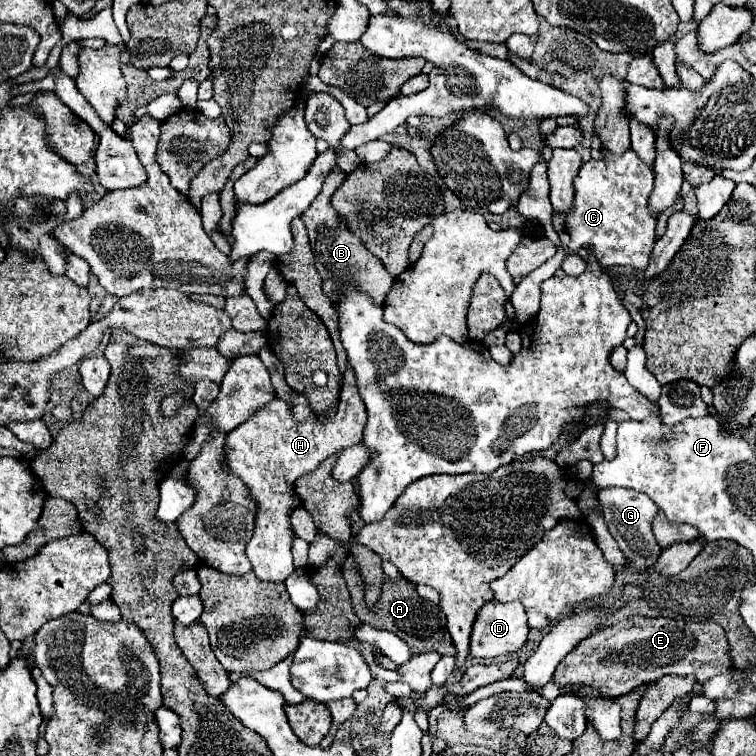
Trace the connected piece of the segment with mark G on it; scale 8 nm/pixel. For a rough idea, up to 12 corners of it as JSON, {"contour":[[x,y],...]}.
{"contour":[[639,491],[599,493],[623,555],[647,571],[661,547],[651,533],[657,505]]}

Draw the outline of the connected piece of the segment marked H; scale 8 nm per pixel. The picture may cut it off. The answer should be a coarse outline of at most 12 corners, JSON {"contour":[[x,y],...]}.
{"contour":[[355,371],[339,411],[297,423],[273,399],[227,435],[257,499],[247,545],[261,581],[293,571],[293,483],[361,441]]}

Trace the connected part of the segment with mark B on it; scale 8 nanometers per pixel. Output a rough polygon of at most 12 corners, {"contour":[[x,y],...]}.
{"contour":[[329,173],[301,215],[337,305],[347,279],[383,305],[393,275],[349,233],[329,199],[343,183]]}

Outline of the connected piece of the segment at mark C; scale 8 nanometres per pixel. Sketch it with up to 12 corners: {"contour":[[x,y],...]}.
{"contour":[[633,151],[583,163],[569,251],[643,271],[657,223]]}

